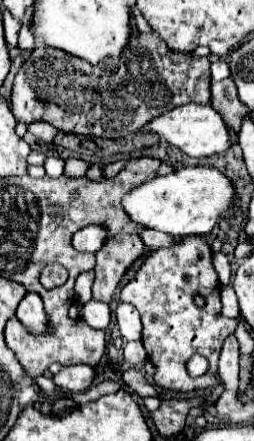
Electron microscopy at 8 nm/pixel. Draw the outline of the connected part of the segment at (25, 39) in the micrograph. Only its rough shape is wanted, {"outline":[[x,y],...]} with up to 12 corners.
{"outline":[[29,18],[21,22],[19,48],[35,48],[35,36],[31,32]]}

